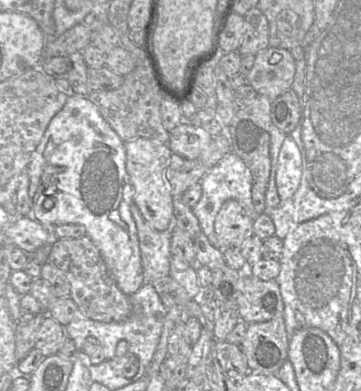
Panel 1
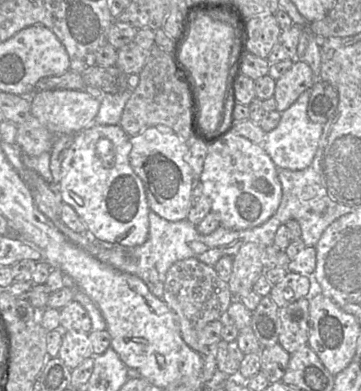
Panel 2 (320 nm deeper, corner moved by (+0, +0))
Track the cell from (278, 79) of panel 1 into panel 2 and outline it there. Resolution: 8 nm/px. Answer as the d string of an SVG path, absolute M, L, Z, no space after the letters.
M293 61L291 68L276 80L273 95L277 103L276 110L281 113L288 109L304 91L310 90L316 79L305 61Z

